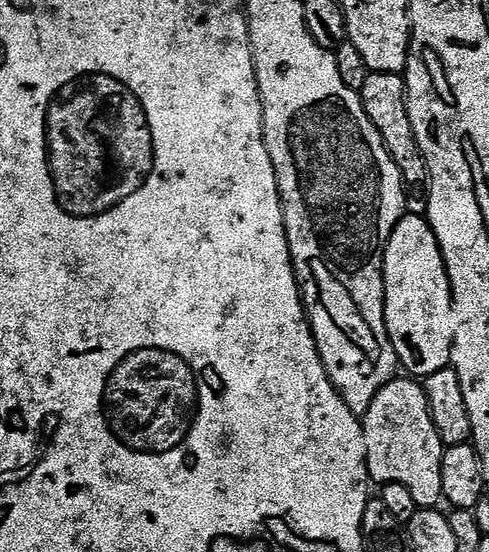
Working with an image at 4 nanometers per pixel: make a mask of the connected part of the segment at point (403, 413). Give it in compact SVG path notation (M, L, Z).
M394 378L389 380L384 385L382 385L381 389L377 391L375 394L373 401L371 402L369 408L365 413L363 413L363 427L365 429L365 438L368 441L367 444L367 463L369 465L369 474L370 477L374 481L378 480L378 485L384 486L387 484L398 484L399 486L407 486L407 490L411 490L411 498L415 498L415 502L422 509L429 510L434 507L433 504L436 500L440 501L442 499L441 494L441 459L443 458L443 454L446 450L446 445L441 443L441 439L439 438L439 434L435 430L435 426L433 425L433 419L429 414L429 403L425 398L425 390L424 387L416 379L413 378L404 378L405 380L401 380L402 378Z

